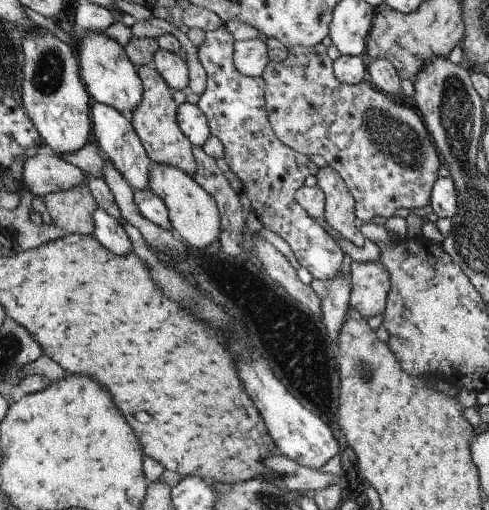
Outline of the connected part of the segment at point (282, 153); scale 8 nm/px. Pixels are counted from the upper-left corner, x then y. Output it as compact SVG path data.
M219 26L218 28L215 28L214 30L208 31L205 33L205 41L202 41L202 44L198 47L198 58L200 60L200 64L202 64L202 67L204 70L206 70L206 76L208 76L208 83L206 85L206 91L202 93L202 96L200 96L200 101L198 101L197 107L202 111L202 113L205 114L205 117L208 121L208 126L211 132L211 136L215 136L221 143L222 146L225 148L225 161L227 165L230 167L231 172L234 173L235 177L238 177L239 181L242 181L243 184L243 192L245 193L246 197L250 200L252 211L256 214L256 217L259 218L260 223L262 223L262 226L266 227L266 229L270 229L272 233L276 233L276 235L280 235L288 245L290 245L290 248L292 249L292 252L294 253L294 256L296 257L296 260L298 261L298 264L301 267L304 267L312 274L312 277L318 280L330 280L332 277L335 277L337 274L340 274L342 262L344 258L344 253L342 252L342 249L339 247L338 243L336 243L336 240L333 239L326 231L318 225L316 219L313 219L308 215L308 211L302 207L302 205L299 205L296 202L295 194L297 193L297 190L300 187L304 186L304 181L306 177L309 175L316 176L319 168L316 166L316 164L310 159L310 157L297 153L296 151L293 151L290 147L287 147L286 145L283 145L279 140L278 137L274 134L274 131L272 130L272 125L269 123L269 116L266 112L266 103L265 103L265 82L262 80L262 77L251 77L251 76L244 76L238 69L236 69L234 61L233 61L233 44L235 43L233 35L222 26Z

